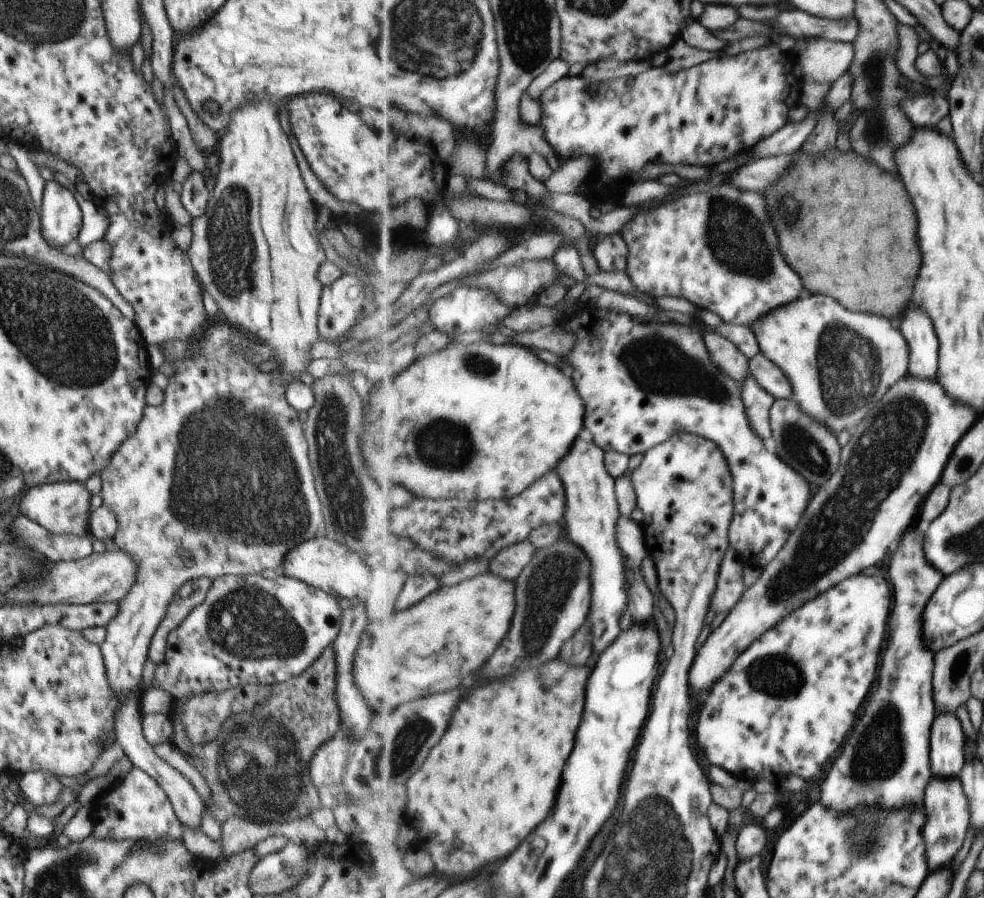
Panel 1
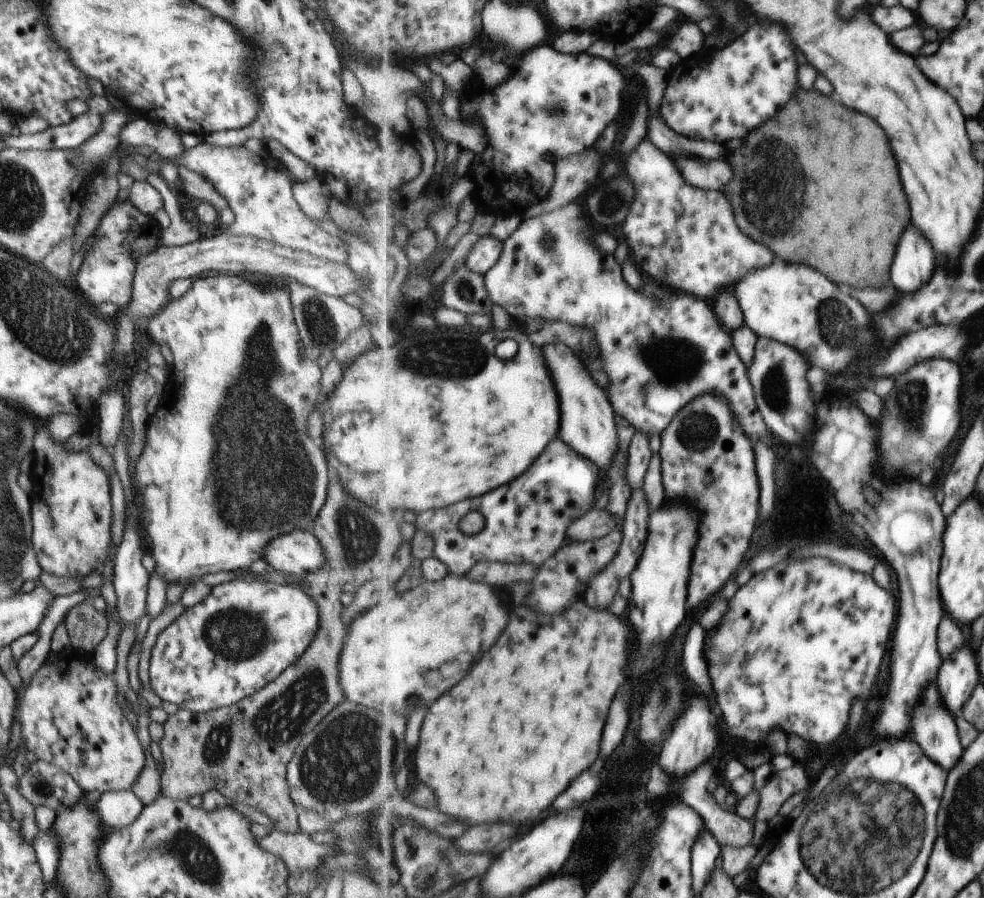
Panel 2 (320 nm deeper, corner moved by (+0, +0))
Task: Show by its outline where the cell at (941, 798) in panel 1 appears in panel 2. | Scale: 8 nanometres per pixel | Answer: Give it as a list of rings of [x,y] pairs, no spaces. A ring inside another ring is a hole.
[[[931,681],[925,687],[920,703],[912,712],[911,734],[934,761],[937,761],[943,768],[949,768],[949,771],[957,764],[963,754],[965,748],[960,739],[956,716],[949,710],[949,707],[942,699],[940,686],[936,681]]]

